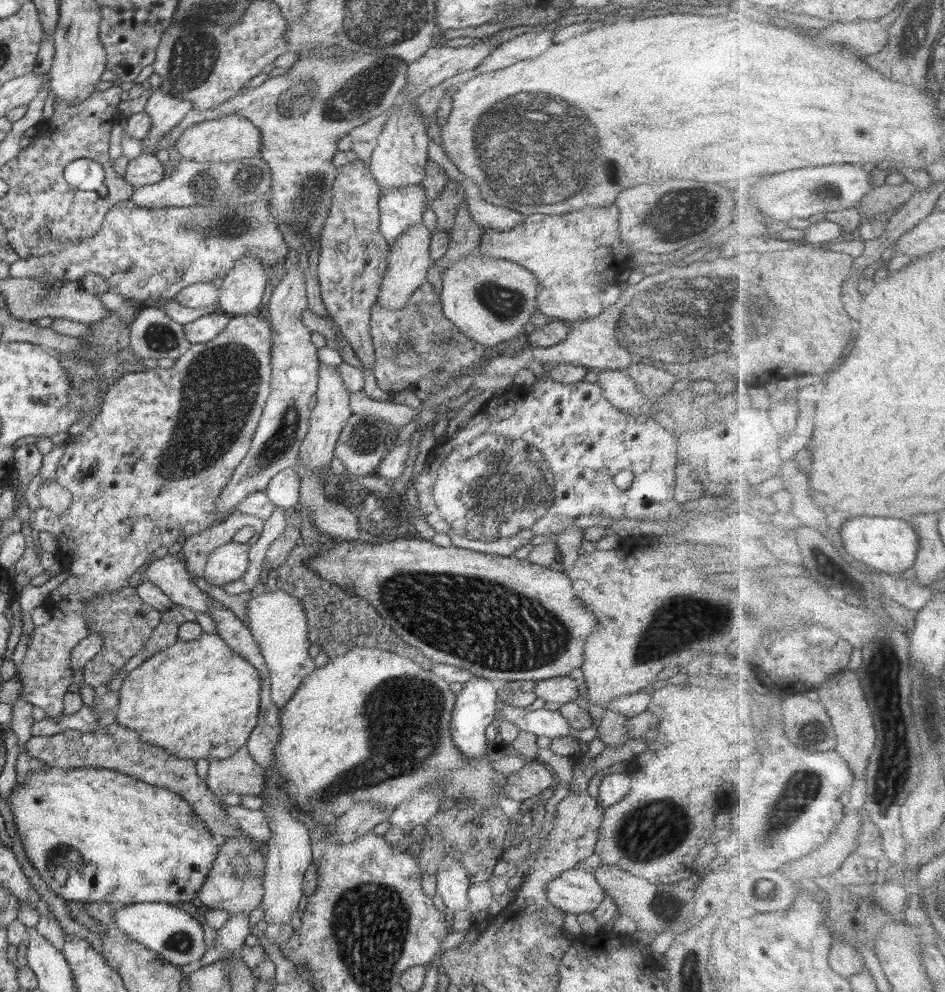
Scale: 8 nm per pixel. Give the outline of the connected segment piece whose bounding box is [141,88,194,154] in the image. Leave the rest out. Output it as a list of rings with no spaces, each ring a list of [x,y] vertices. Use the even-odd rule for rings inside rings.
[[[161,88],[155,90],[143,110],[151,118],[149,133],[141,140],[143,152],[155,154],[159,150],[157,144],[160,139],[193,110],[193,105],[190,101],[166,95]]]

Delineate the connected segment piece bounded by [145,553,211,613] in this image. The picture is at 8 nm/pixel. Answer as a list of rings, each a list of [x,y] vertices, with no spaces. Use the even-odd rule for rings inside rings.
[[[176,554],[156,559],[145,573],[146,580],[158,586],[174,606],[180,604],[194,613],[211,610],[211,596],[192,582],[184,562]]]

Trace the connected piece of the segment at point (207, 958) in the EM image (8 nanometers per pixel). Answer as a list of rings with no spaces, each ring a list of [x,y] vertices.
[[[250,914],[232,915],[228,922],[220,930],[217,930],[218,934],[214,944],[208,946],[197,964],[187,967],[186,974],[188,974],[188,970],[220,962],[233,950],[239,952],[246,937],[250,935],[250,930]]]

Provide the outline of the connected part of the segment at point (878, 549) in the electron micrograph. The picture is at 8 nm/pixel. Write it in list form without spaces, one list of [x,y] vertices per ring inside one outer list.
[[[868,516],[852,518],[844,524],[842,536],[846,542],[846,550],[852,556],[866,562],[867,568],[890,575],[903,574],[915,568],[921,549],[920,535],[908,519],[868,518]]]

